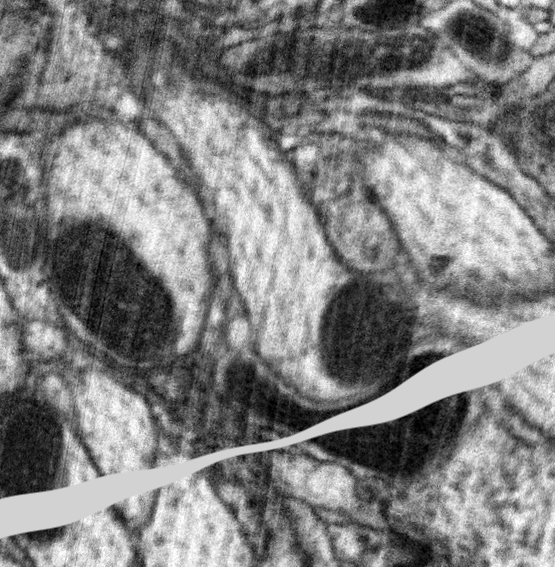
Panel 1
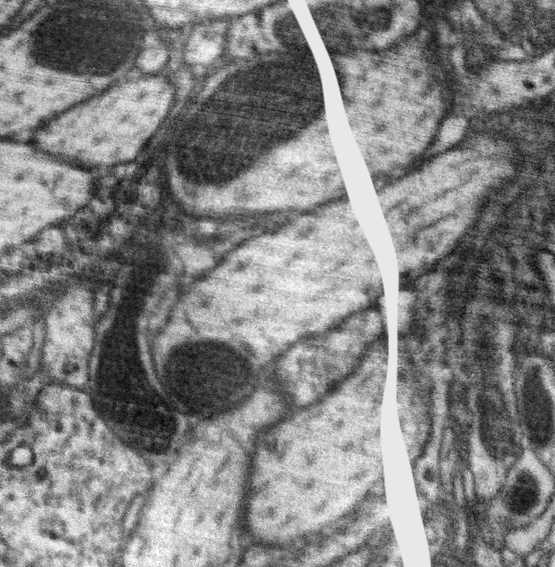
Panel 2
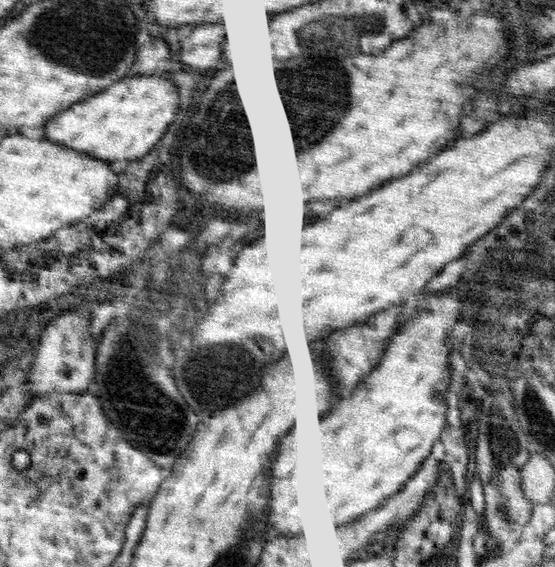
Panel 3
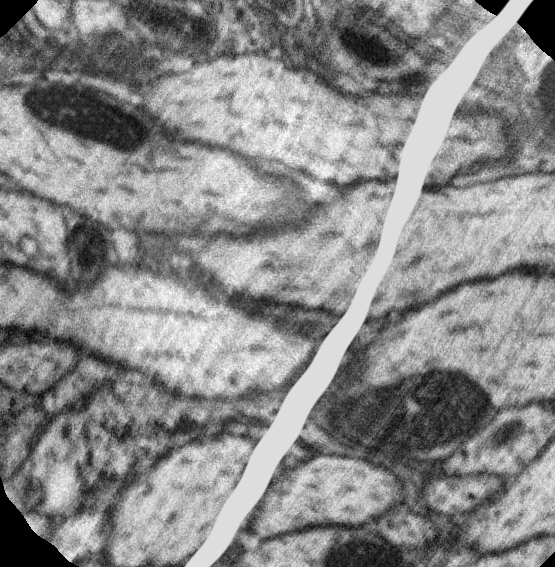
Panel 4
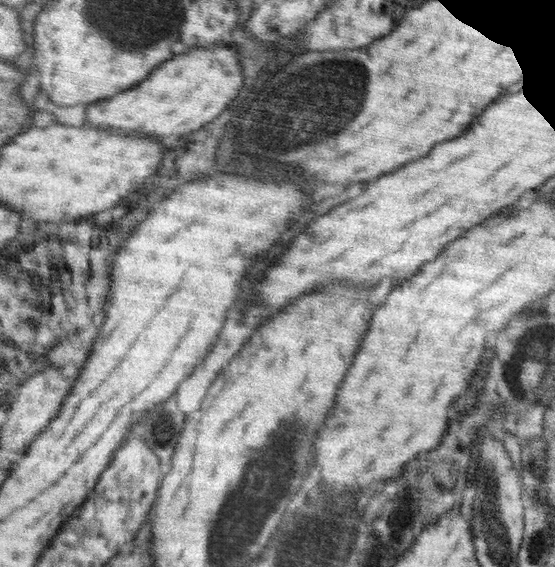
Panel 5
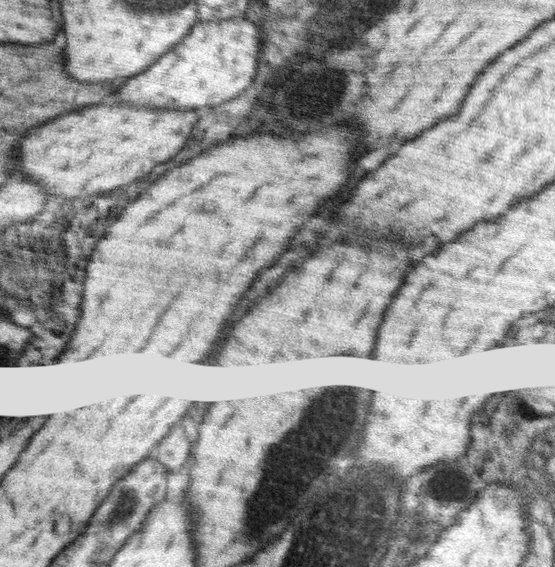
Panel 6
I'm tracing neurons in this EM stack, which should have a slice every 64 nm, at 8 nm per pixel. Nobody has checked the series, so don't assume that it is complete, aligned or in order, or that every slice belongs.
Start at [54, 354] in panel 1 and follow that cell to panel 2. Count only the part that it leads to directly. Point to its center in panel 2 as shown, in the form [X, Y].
[206, 43]

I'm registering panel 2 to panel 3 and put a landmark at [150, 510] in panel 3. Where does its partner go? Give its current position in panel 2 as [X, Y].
[144, 507]

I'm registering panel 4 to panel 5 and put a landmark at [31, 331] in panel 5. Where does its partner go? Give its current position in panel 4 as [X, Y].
[59, 428]

